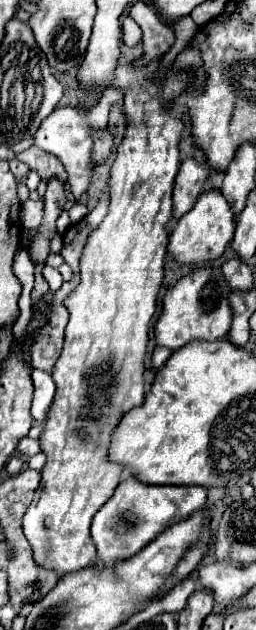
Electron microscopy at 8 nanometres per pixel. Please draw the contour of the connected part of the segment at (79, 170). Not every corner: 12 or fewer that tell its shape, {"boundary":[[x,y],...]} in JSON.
{"boundary":[[109,88],[88,113],[56,107],[36,147],[56,155],[80,197],[92,179],[92,131],[108,125]]}

